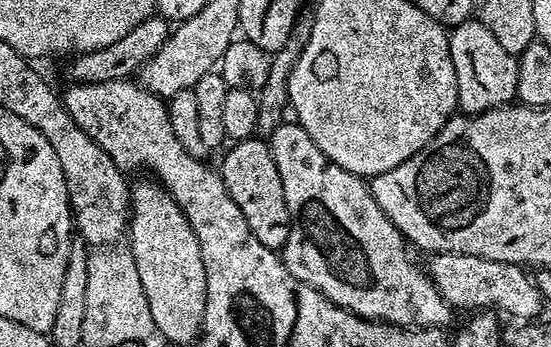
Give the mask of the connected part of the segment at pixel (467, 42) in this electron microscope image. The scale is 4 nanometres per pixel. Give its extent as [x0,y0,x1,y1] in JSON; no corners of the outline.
[448,20,517,114]

